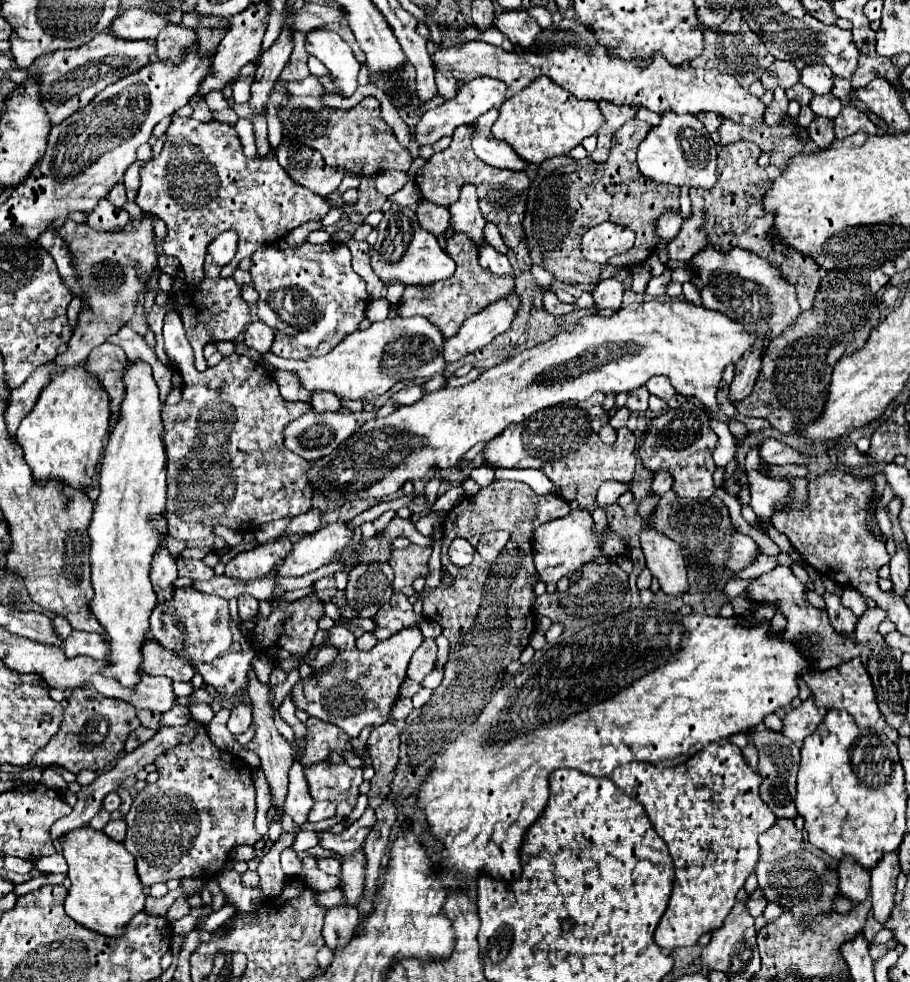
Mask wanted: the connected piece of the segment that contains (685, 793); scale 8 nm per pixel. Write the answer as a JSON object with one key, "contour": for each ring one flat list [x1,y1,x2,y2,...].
{"contour":[[724,739,706,745,700,753,696,753,696,757,690,757,676,767,662,769,654,763,632,761,616,767,610,779,620,791,624,791,624,795,636,799,644,807,650,823,654,825,656,833,666,841,674,859,674,889,670,895,668,909,656,927,654,941,664,951,694,945,704,933,710,933,724,923,726,915,736,903,736,893,744,887,746,877,754,873,754,867,758,863,758,835,768,831,776,823,776,815,760,799,760,773,746,763,742,751,736,745]]}

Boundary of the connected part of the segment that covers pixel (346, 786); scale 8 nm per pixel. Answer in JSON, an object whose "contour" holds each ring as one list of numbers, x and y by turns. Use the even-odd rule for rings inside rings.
{"contour":[[334,753,328,761,308,767,304,773,314,801,348,801,354,805,358,787,364,781,360,767,350,767,340,755]]}

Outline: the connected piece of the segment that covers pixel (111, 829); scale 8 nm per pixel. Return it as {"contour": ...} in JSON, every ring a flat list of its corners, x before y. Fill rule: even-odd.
{"contour":[[114,819,104,827,104,833,112,837,114,841,124,841,126,837,126,821,124,819]]}

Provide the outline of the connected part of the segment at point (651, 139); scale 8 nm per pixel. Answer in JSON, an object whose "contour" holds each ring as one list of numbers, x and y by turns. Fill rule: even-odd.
{"contour":[[664,111,660,123,650,127,638,145,638,167,640,173,658,183,710,189,716,183,716,155,716,145,696,115]]}

